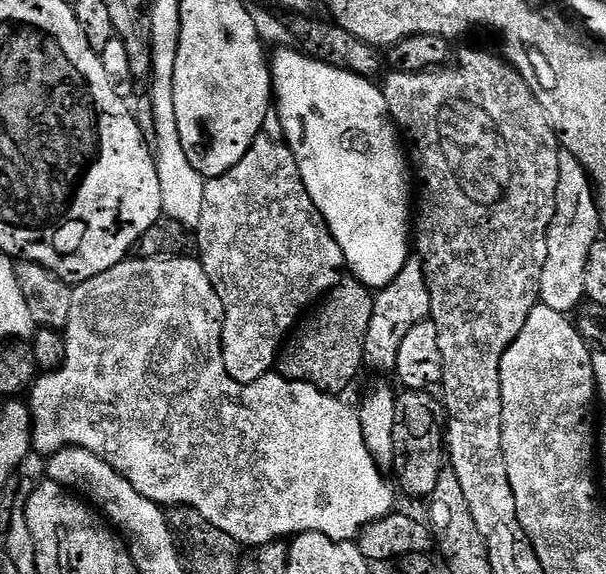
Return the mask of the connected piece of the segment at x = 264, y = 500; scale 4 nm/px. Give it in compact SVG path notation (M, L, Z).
M195 256L187 257L159 257L158 259L150 259L142 257L139 259L125 259L120 261L110 271L106 271L102 275L98 275L94 279L90 279L86 283L75 286L72 290L72 298L70 299L70 319L66 323L66 327L62 330L64 342L66 343L66 355L64 362L60 364L59 369L45 372L43 375L37 376L32 382L32 388L26 397L26 404L32 413L32 448L38 454L51 455L62 451L63 449L85 449L94 455L98 455L98 459L102 459L110 467L114 467L114 471L118 471L129 481L134 487L134 491L138 491L146 499L150 499L156 505L161 507L175 507L178 505L186 505L189 509L198 511L205 519L214 527L218 527L218 531L226 531L226 535L230 535L241 547L255 547L258 545L269 545L277 539L288 539L297 533L321 533L331 539L331 541L351 541L355 542L356 537L360 534L362 527L366 523L370 523L374 519L382 519L388 513L393 512L396 497L392 494L390 486L384 482L385 474L382 472L376 460L370 455L370 451L366 447L366 439L362 435L362 423L360 422L359 412L355 408L352 409L346 402L340 401L339 396L331 393L320 393L318 387L314 387L310 383L302 383L301 381L288 381L279 373L273 371L266 374L262 379L258 379L249 385L239 385L234 379L230 379L230 375L226 371L226 367L222 363L222 351L220 350L220 336L222 335L222 327L224 326L224 308L222 307L222 299L218 299L218 295L214 291L214 287L210 283L210 279L206 275L206 271L201 267L199 260Z

